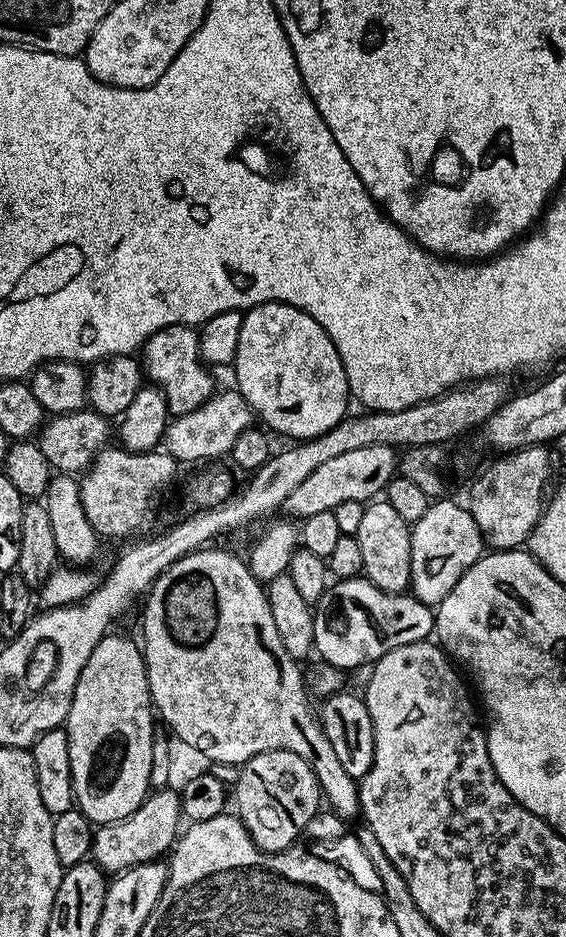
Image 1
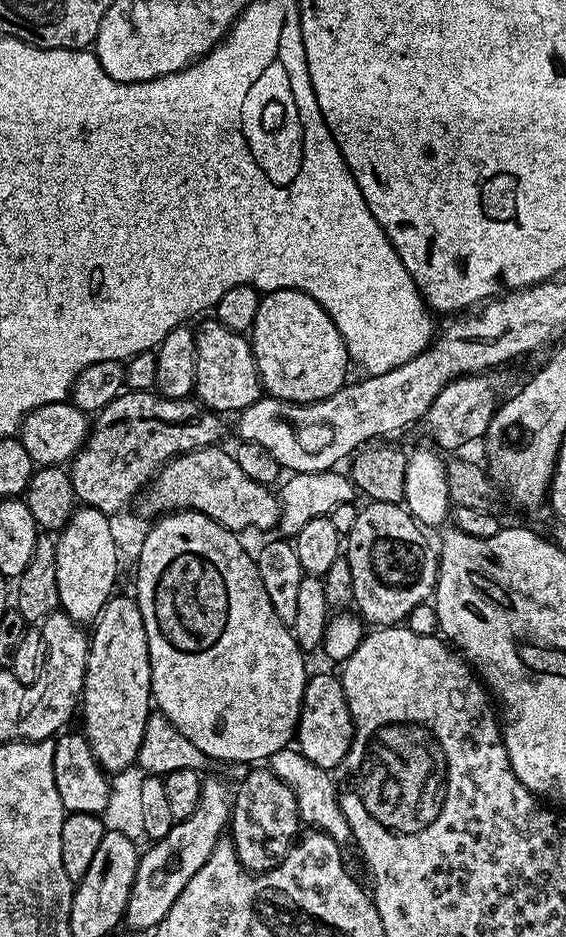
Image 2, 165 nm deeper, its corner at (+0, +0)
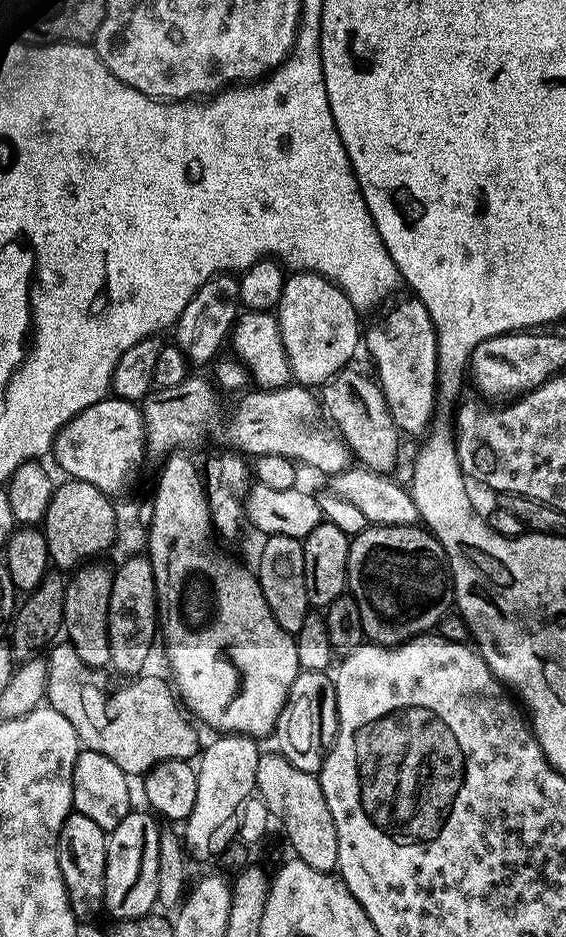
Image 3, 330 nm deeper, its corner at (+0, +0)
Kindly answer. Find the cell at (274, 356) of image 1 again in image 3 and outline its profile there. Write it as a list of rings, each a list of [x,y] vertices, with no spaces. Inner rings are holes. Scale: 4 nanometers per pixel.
[[[292,272],[285,279],[282,298],[278,305],[280,337],[288,355],[288,365],[292,371],[291,379],[305,386],[323,386],[344,368],[349,367],[356,356],[356,347],[362,344],[362,328],[357,309],[344,297],[340,287],[331,284],[324,276],[315,272]]]

